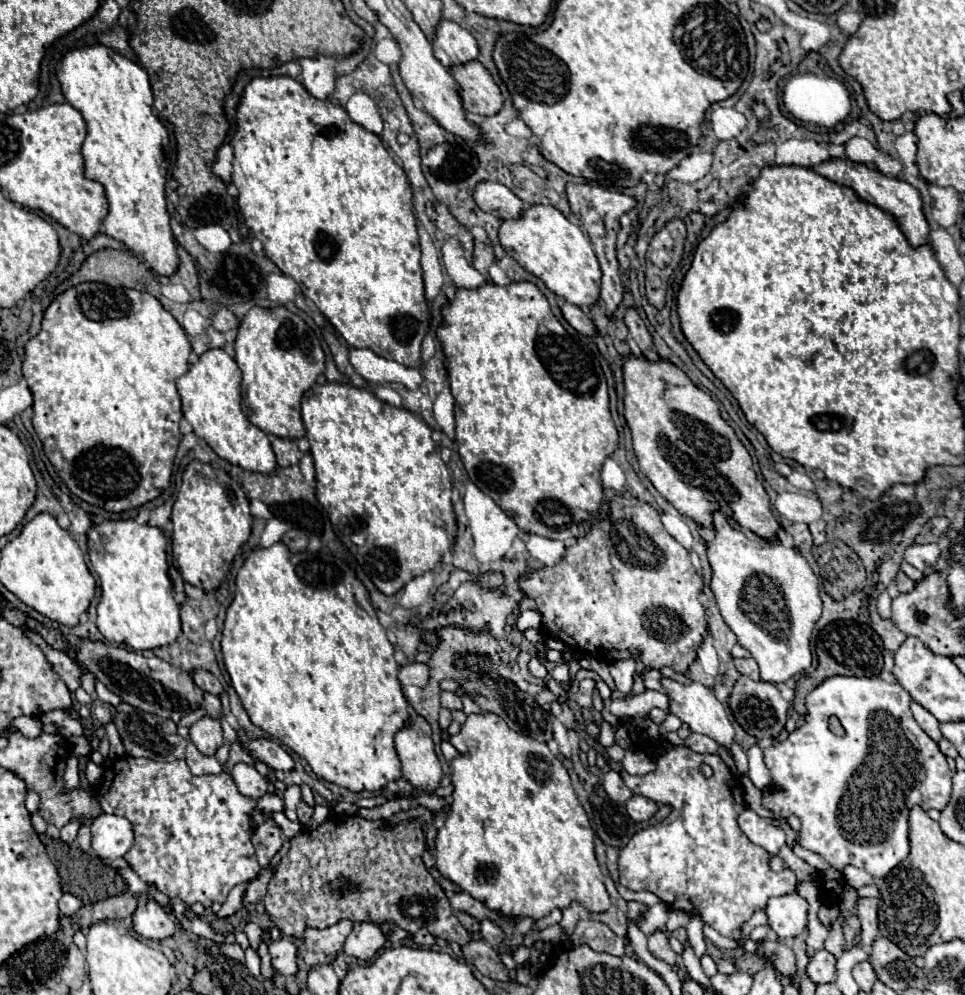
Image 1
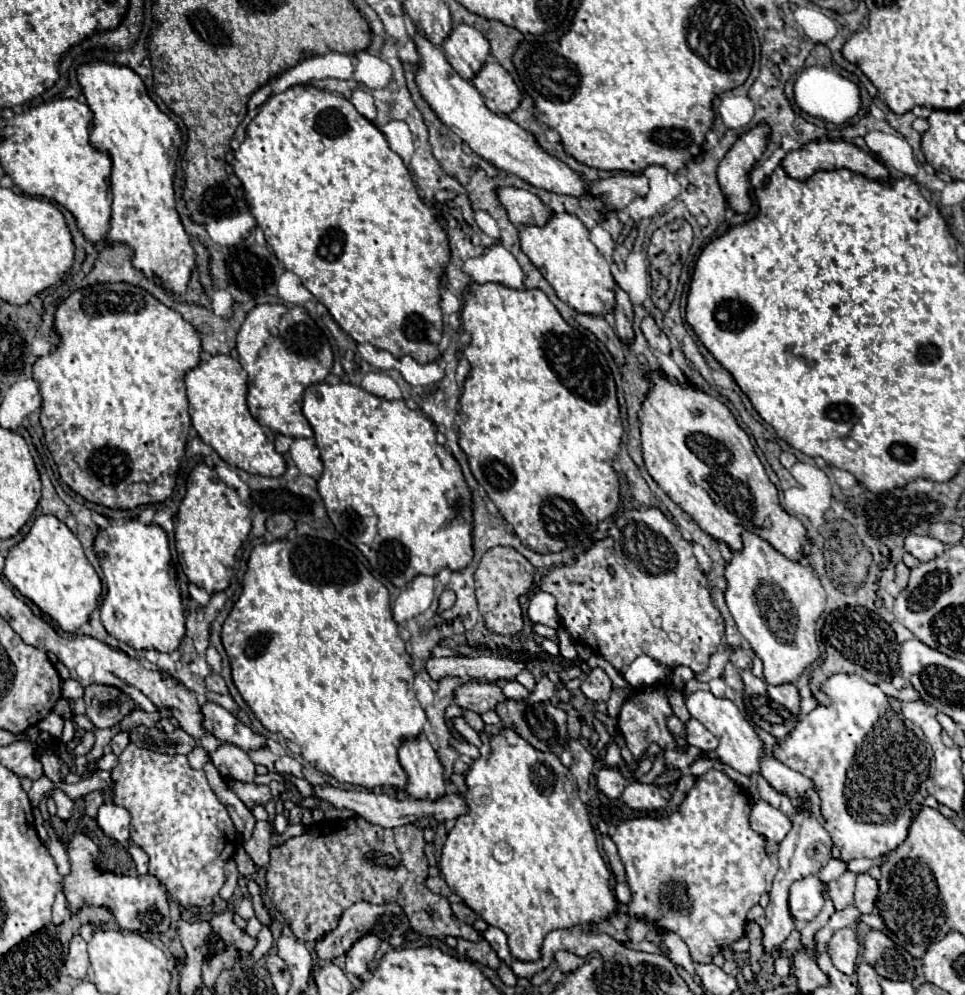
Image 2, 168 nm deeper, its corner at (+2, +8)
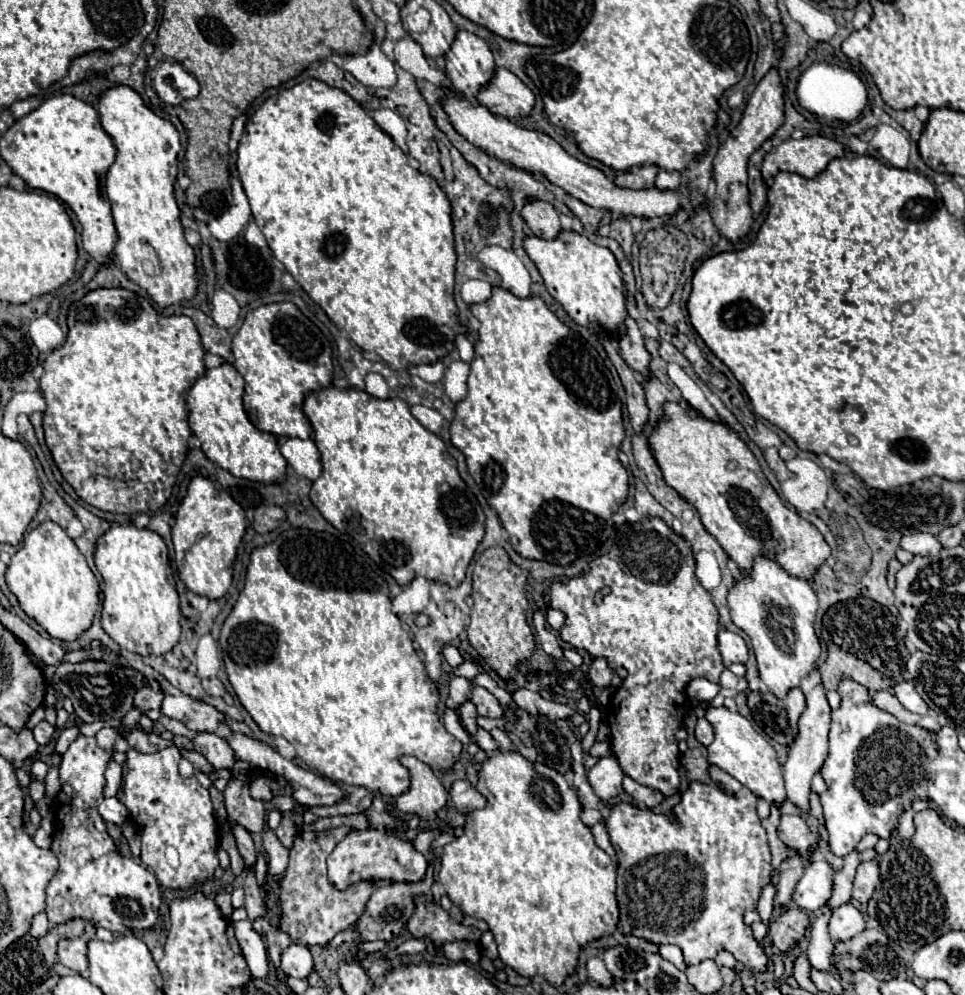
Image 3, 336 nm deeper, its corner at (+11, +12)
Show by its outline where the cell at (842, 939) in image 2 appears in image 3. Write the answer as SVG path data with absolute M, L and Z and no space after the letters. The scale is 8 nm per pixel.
M844 904L832 912L828 928L830 928L830 936L834 942L836 940L848 940L866 928L866 920L856 906Z

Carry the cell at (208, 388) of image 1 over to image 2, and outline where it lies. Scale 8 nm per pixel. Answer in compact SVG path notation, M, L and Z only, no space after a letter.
M211 356L209 362L201 362L197 368L187 372L185 384L193 428L229 466L259 476L281 476L285 472L285 460L273 448L275 432L257 424L247 410L247 376L233 356Z

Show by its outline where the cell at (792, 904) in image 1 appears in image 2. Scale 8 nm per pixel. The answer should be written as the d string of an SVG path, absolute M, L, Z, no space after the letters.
M817 876L797 880L789 890L789 912L797 922L813 920L823 908L825 884Z

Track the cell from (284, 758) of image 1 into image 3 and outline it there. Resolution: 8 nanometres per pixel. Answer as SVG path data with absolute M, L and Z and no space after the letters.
M166 694L160 712L168 718L186 724L194 732L216 732L218 724L222 722L222 714L216 708L200 700L192 700L186 694Z

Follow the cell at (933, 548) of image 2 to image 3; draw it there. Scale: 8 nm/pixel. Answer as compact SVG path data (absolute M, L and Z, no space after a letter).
M912 534L912 536L904 536L902 538L902 548L912 552L912 554L920 554L920 556L938 556L942 550L942 544L938 542L936 536L932 534Z

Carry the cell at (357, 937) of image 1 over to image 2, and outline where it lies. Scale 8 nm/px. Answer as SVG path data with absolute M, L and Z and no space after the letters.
M371 932L357 938L355 944L351 946L351 950L347 952L347 970L359 978L365 978L369 974L369 962L373 960L373 956L377 952L379 942L381 940Z

